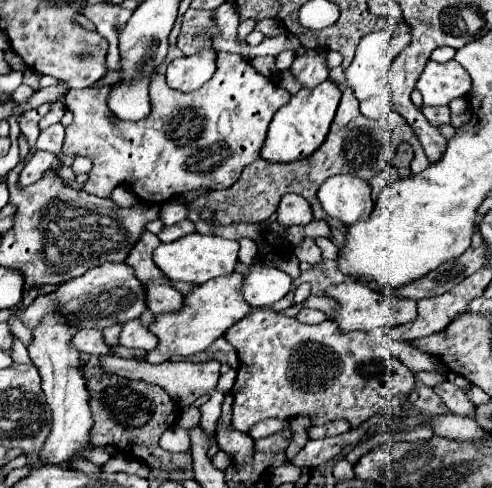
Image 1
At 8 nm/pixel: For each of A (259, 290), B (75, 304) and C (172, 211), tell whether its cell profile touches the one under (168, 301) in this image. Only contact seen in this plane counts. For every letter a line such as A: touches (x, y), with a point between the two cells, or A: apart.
A: apart
B: touches (146, 295)
C: apart

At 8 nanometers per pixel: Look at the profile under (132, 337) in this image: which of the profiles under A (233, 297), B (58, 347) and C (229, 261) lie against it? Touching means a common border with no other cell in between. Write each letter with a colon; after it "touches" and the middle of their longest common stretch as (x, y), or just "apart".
A: touches (157, 338)
B: apart
C: apart

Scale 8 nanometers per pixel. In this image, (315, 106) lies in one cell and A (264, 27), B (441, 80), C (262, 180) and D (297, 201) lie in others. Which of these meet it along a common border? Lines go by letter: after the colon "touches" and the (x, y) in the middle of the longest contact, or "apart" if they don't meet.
A: apart
B: apart
C: touches (316, 148)
D: apart

